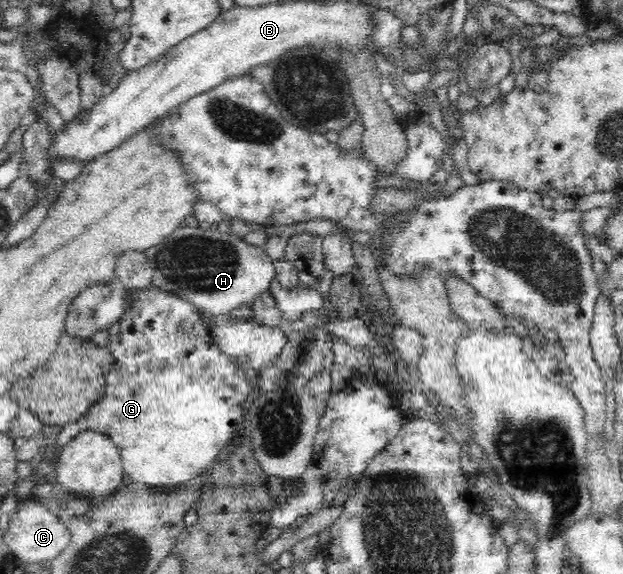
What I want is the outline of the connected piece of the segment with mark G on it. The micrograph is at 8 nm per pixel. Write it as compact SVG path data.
M152 284L142 289L132 289L130 296L134 301L124 315L108 328L108 346L113 351L114 365L111 376L107 378L107 392L93 408L85 414L86 423L90 430L107 435L113 444L119 448L123 461L123 468L128 481L134 481L142 486L177 486L185 483L191 478L197 478L203 470L207 469L222 452L223 448L231 442L237 426L243 422L244 403L250 396L252 386L246 378L246 371L235 359L224 355L219 351L215 339L205 329L205 315L193 306L190 302L183 300L173 293L165 292Z

